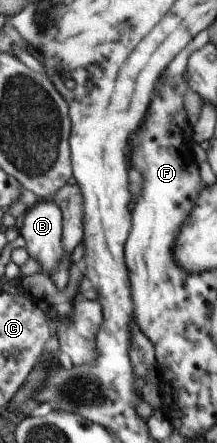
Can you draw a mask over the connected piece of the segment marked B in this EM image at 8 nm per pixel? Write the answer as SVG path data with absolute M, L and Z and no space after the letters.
M38 200L26 210L20 219L20 235L25 240L25 249L32 259L36 259L42 267L42 272L48 276L54 275L64 259L63 228L65 218L61 206L53 200Z

